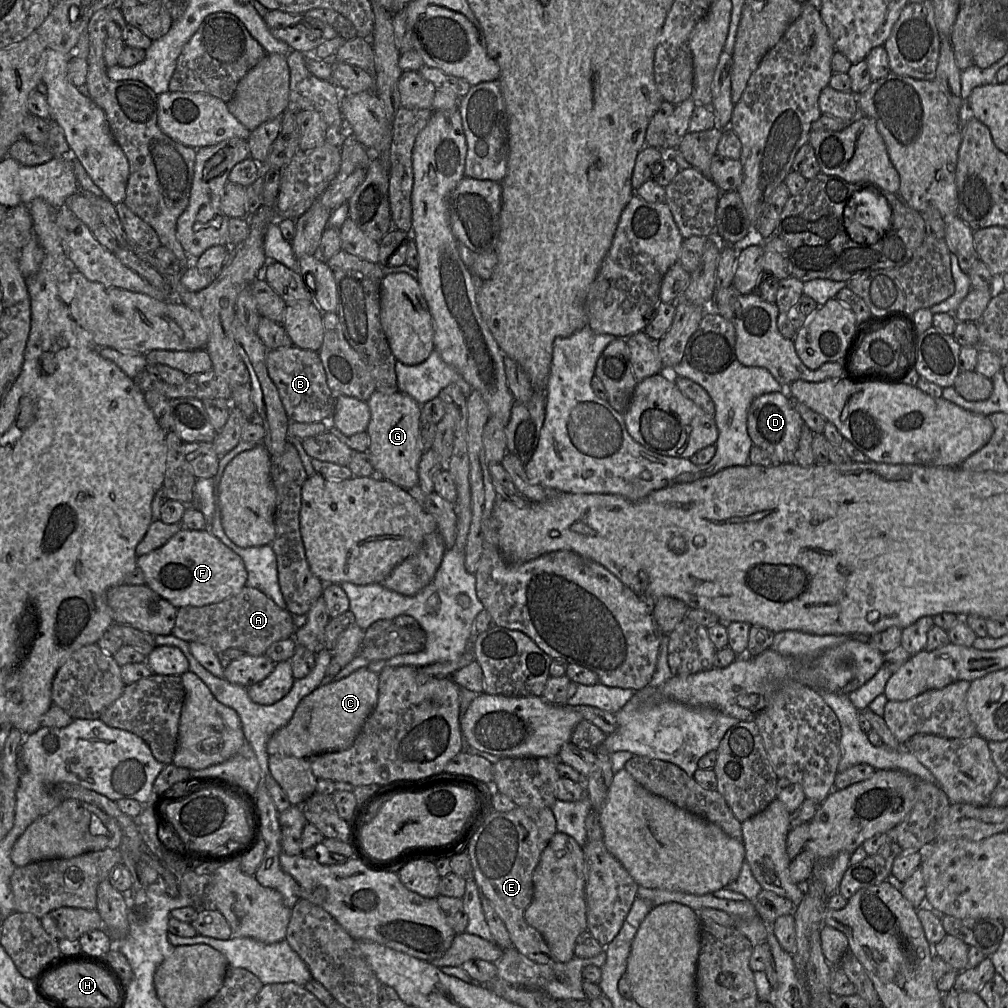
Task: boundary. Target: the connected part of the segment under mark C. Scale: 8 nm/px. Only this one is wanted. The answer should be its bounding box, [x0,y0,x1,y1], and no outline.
[266,667,379,758]

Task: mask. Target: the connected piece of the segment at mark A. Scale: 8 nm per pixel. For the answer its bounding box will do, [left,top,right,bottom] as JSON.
[172,587,296,655]

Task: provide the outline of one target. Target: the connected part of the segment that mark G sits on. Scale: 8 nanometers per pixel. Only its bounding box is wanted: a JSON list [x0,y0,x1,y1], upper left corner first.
[366,390,424,495]

